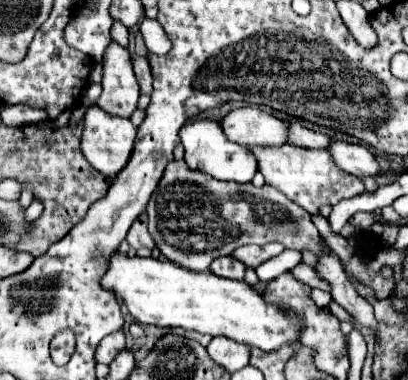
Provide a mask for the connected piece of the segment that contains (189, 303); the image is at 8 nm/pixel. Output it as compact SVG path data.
M114 251L108 269L102 275L102 287L124 301L132 317L140 323L158 327L184 327L188 331L224 335L248 347L262 351L278 349L288 341L298 341L302 325L290 315L280 313L278 307L266 303L260 293L244 281L232 281L214 273L188 271L172 261L152 257L128 257Z

